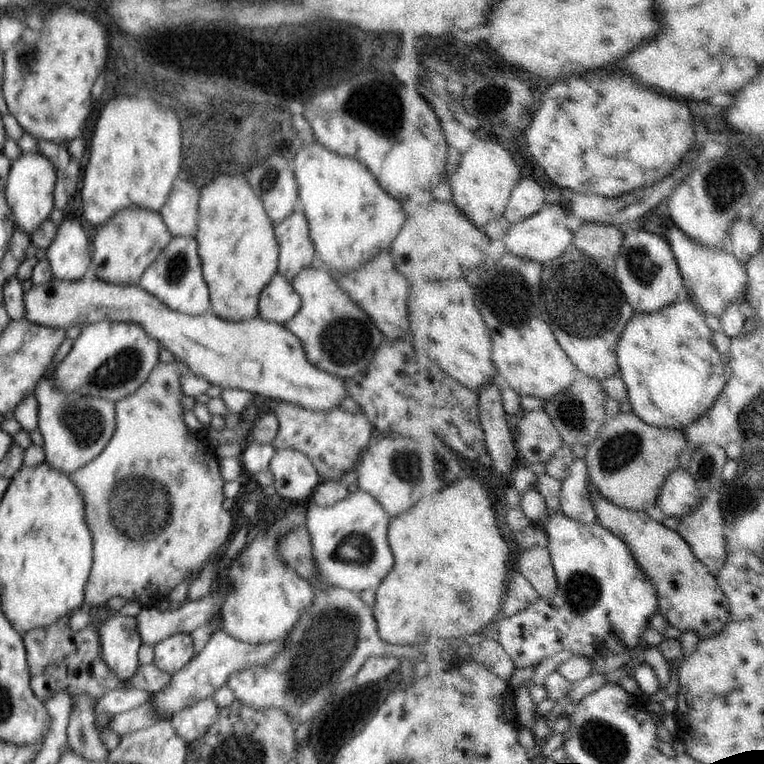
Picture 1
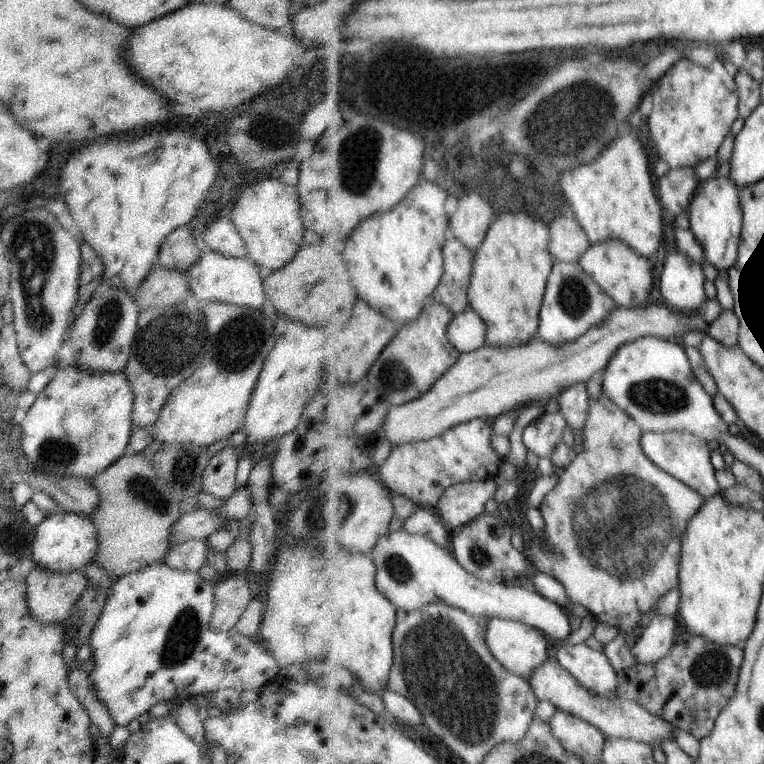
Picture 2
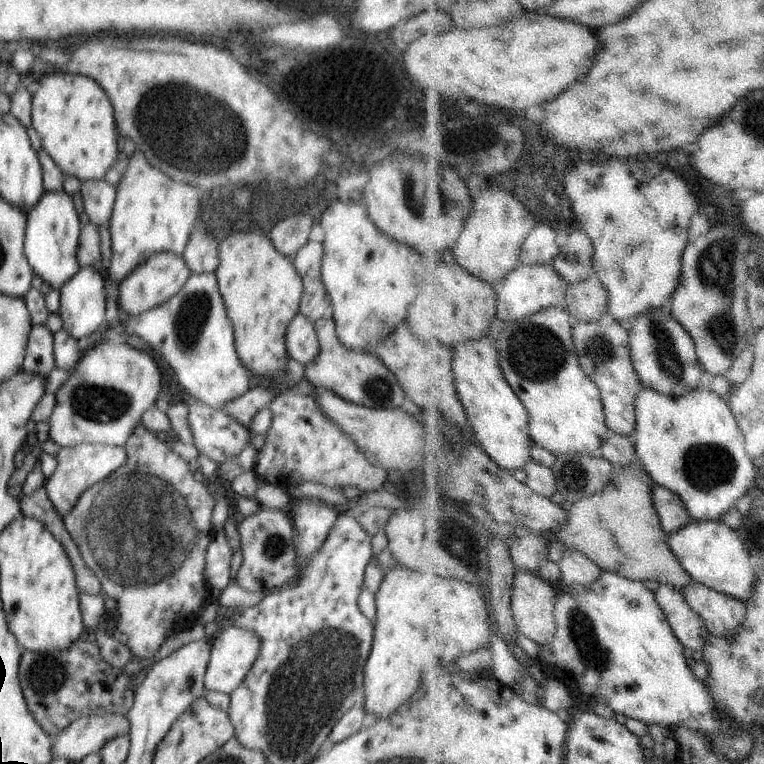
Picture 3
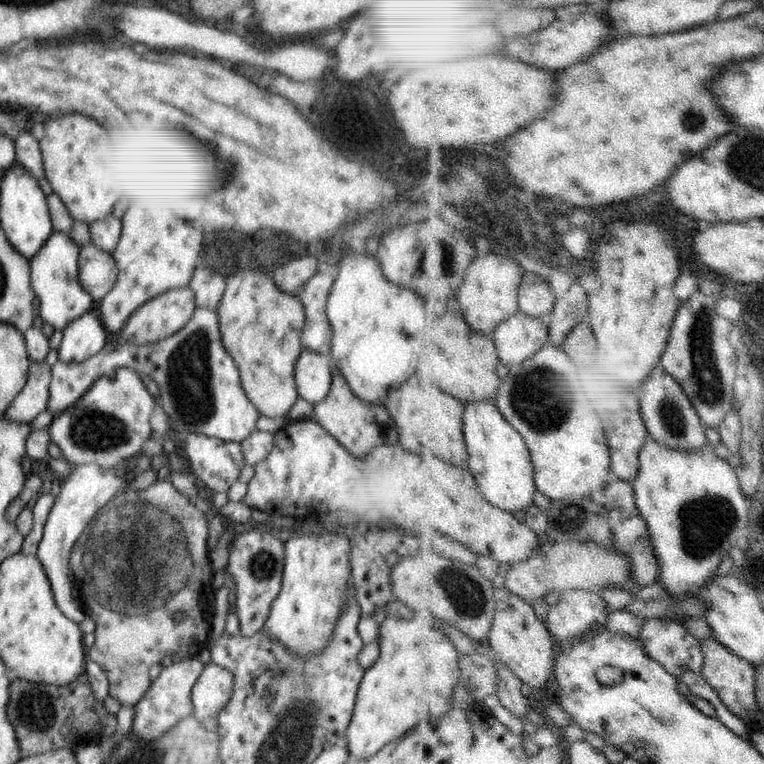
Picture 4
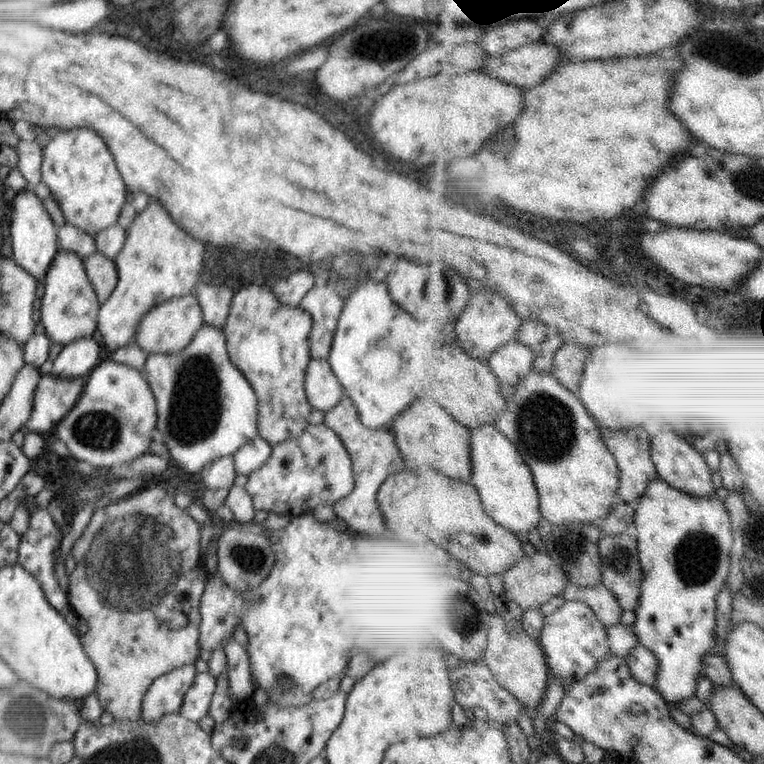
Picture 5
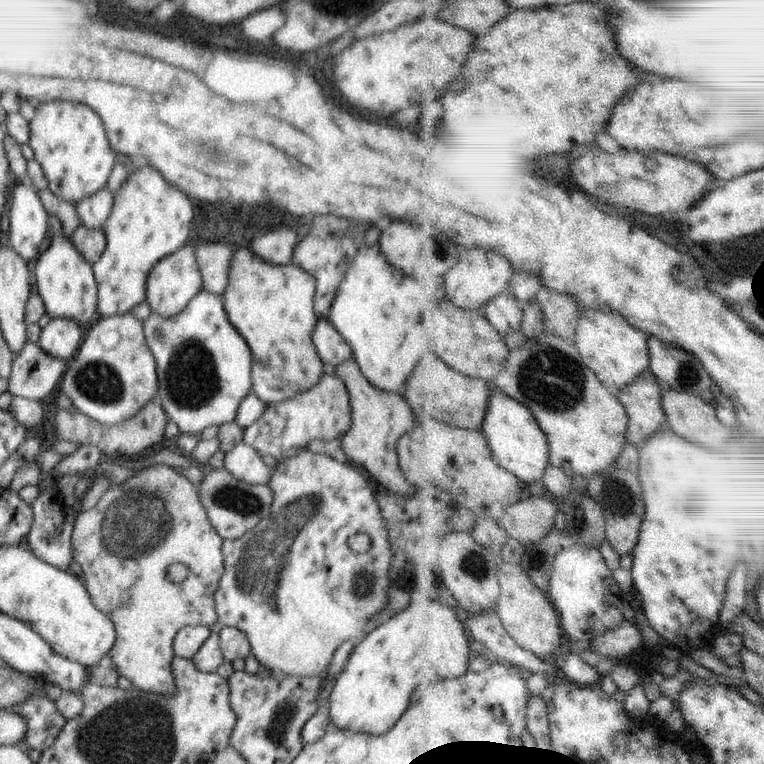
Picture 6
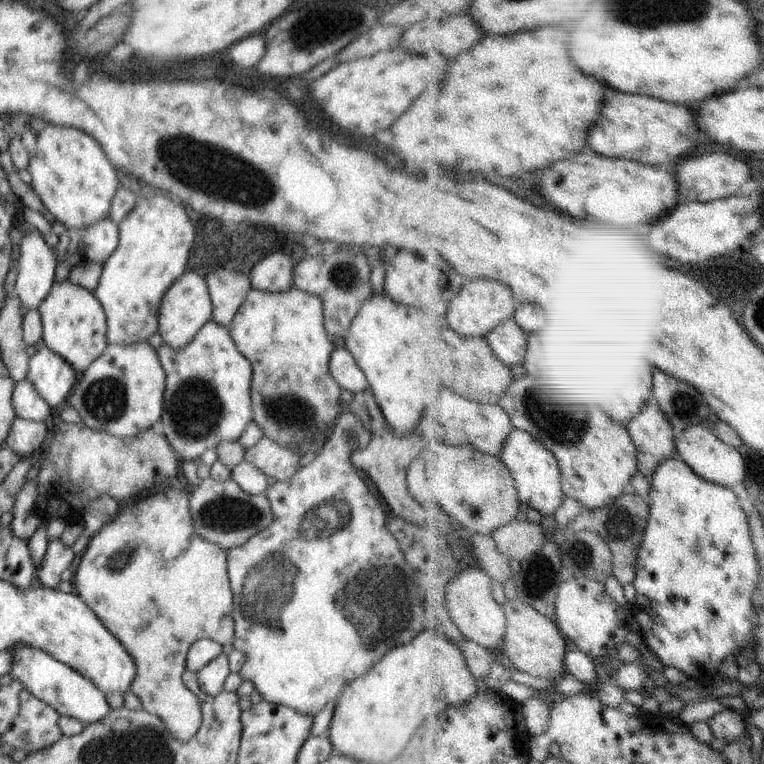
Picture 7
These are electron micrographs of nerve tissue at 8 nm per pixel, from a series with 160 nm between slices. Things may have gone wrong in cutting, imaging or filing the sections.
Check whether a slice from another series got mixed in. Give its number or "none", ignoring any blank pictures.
none

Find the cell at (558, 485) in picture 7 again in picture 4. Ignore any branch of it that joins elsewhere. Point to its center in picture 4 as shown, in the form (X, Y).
(502, 461)

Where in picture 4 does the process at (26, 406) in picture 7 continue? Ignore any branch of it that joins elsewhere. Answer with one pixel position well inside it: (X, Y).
(198, 383)

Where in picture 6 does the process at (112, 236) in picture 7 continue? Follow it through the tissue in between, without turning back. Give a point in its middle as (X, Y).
(94, 211)

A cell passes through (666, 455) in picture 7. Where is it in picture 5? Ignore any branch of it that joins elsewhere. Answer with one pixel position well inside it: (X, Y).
(635, 450)

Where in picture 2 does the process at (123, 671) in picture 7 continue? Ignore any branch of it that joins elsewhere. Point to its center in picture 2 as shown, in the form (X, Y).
(725, 551)

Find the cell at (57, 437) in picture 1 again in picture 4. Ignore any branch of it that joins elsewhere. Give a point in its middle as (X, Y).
(84, 494)

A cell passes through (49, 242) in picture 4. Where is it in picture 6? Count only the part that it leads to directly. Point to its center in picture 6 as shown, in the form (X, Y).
(65, 281)

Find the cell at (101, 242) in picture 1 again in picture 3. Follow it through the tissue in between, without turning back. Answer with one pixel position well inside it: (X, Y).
(157, 280)

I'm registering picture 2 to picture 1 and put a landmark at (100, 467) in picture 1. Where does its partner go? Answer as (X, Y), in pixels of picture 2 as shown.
(658, 480)

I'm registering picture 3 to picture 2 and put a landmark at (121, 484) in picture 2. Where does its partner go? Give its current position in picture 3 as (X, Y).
(642, 484)

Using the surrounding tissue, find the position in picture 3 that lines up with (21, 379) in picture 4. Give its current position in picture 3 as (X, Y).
(23, 355)

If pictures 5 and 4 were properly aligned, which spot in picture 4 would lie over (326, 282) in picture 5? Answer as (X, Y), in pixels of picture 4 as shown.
(323, 277)

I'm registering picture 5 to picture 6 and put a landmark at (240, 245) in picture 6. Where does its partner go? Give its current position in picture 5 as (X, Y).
(247, 295)

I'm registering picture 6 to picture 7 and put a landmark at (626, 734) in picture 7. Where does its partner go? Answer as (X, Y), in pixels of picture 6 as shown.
(619, 718)

